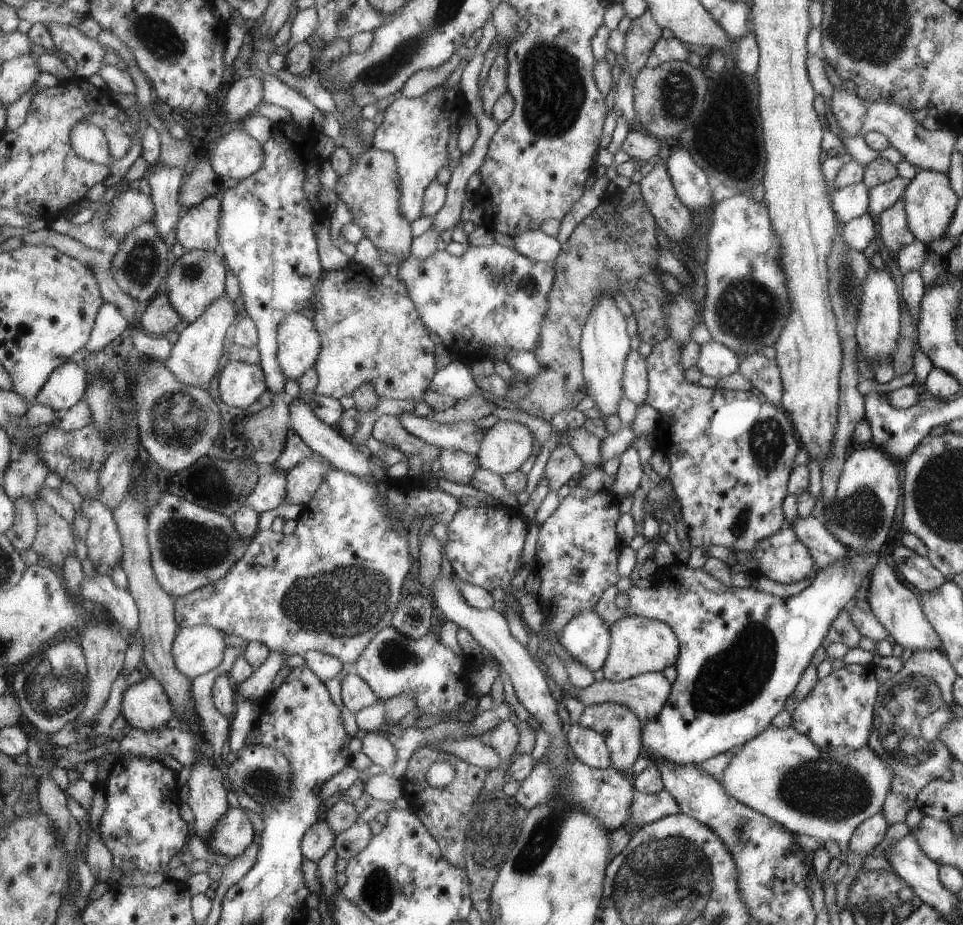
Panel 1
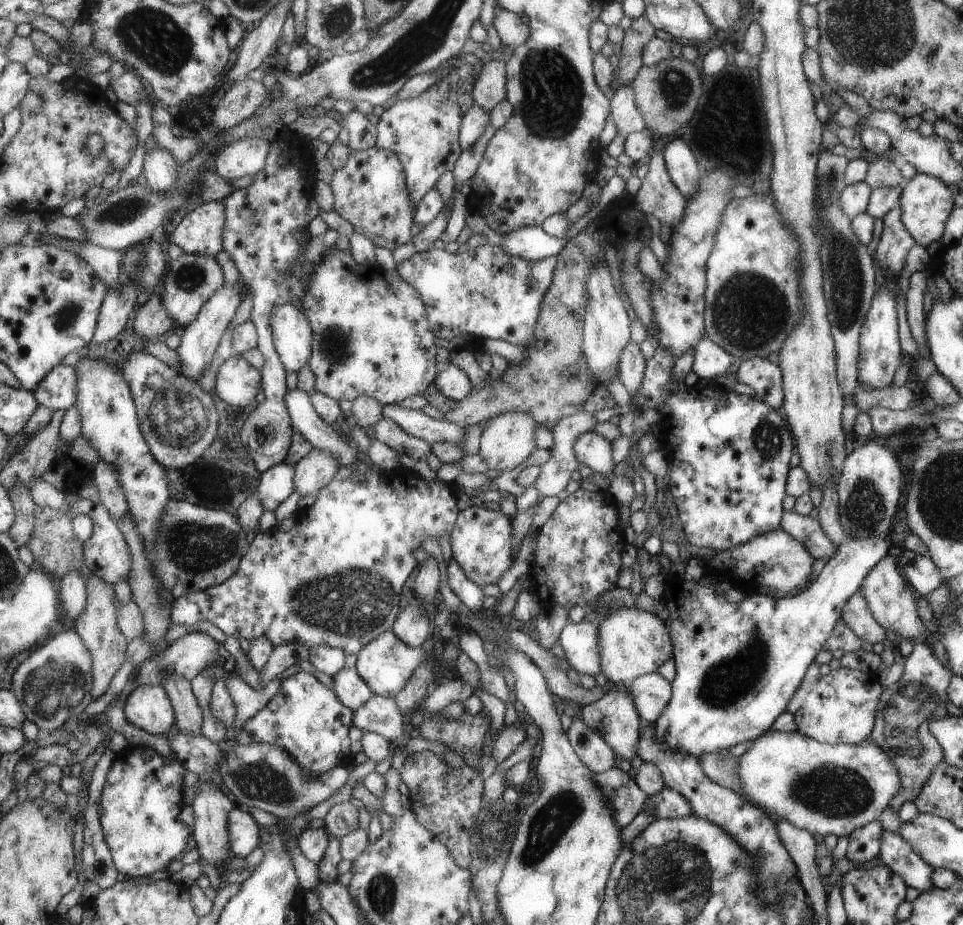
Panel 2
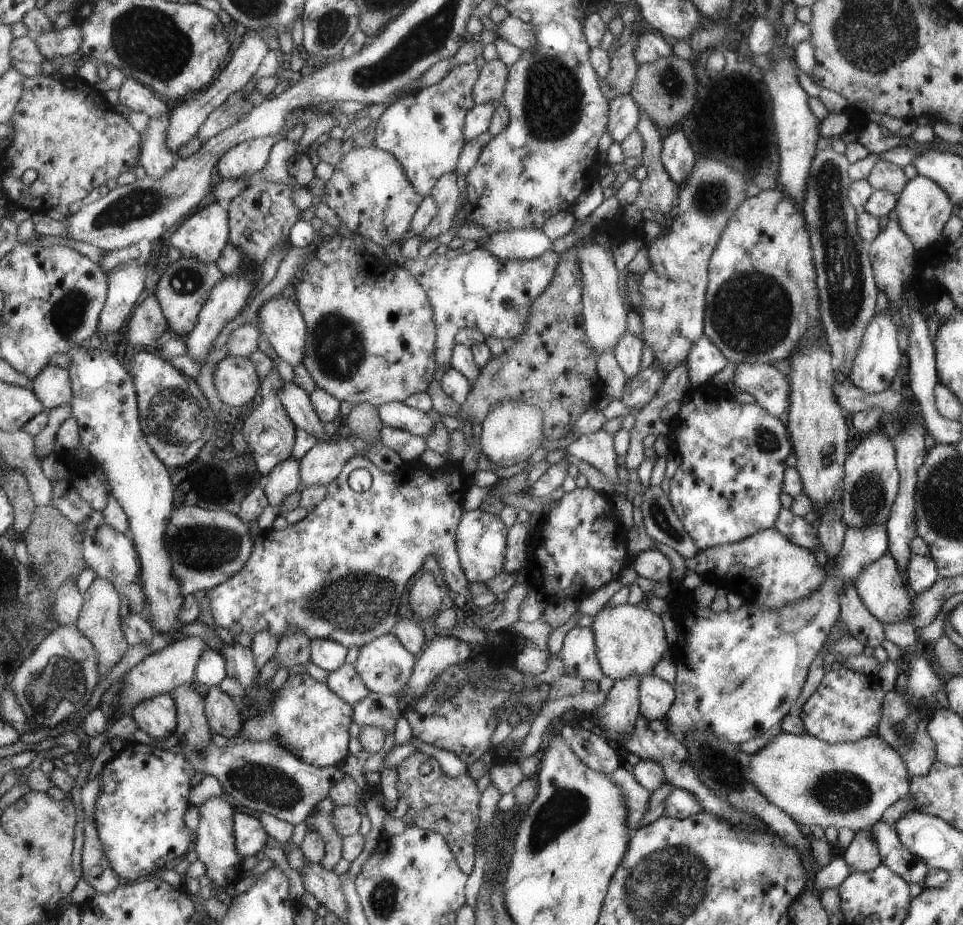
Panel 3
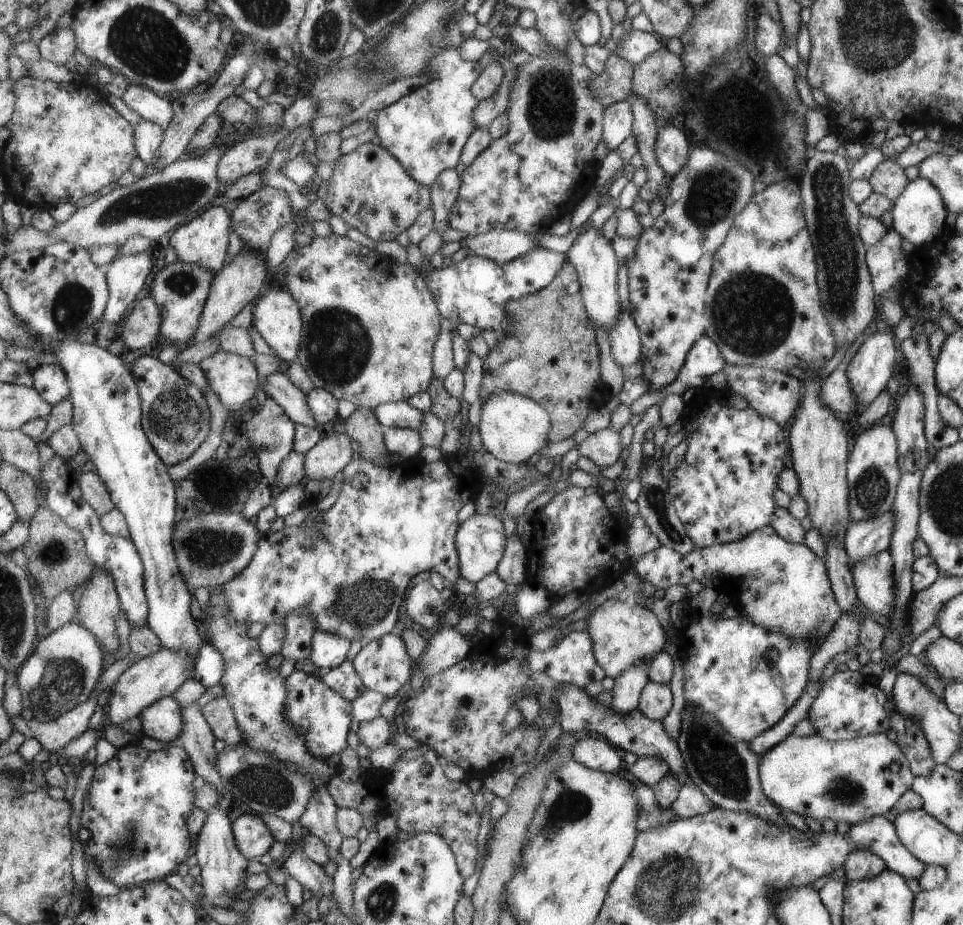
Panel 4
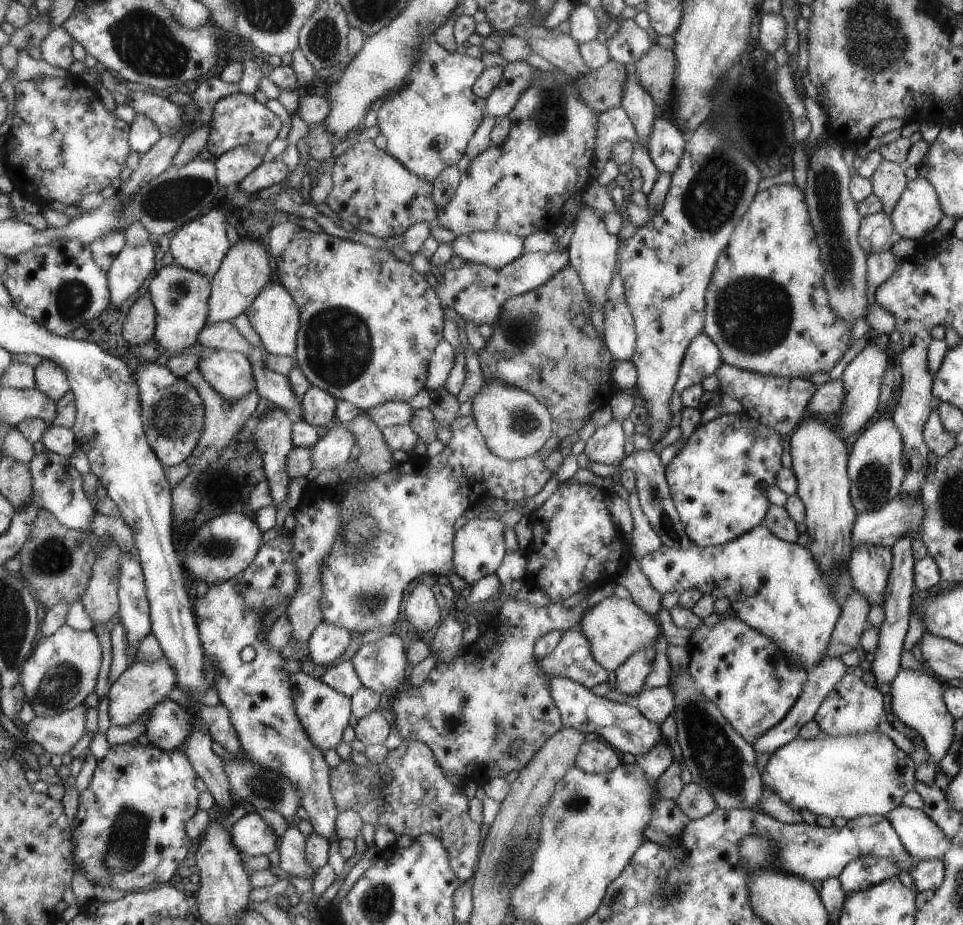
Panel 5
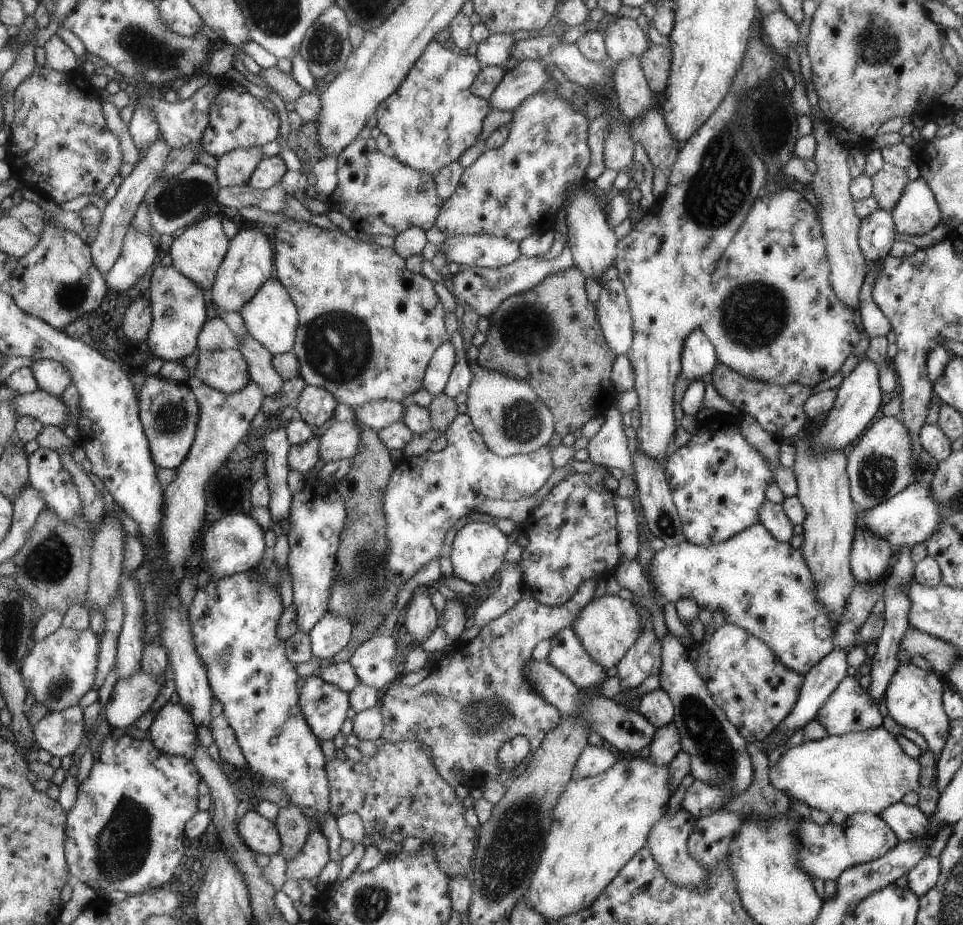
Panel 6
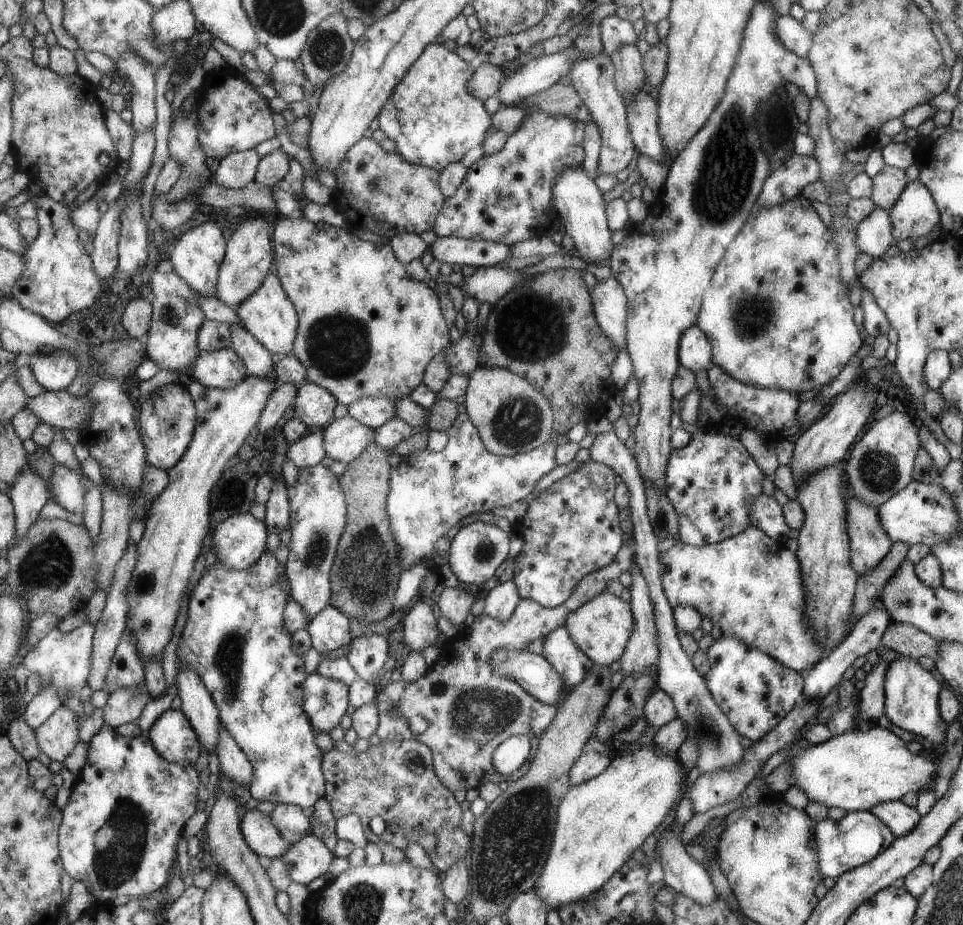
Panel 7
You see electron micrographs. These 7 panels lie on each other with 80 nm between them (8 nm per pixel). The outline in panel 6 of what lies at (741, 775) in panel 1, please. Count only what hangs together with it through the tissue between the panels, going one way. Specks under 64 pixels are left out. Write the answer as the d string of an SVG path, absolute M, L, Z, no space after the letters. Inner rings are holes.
M878 726L864 731L844 735L825 735L822 739L805 742L789 748L773 768L768 770L769 782L785 792L790 800L805 803L827 814L841 811L845 815L867 813L879 815L885 808L899 802L904 794L920 785L920 763L901 750L895 736Z

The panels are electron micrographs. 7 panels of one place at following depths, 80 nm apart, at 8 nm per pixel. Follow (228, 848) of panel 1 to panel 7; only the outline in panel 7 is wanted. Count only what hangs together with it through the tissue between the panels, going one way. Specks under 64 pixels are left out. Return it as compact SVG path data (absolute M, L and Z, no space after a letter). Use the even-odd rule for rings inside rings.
M257 808L245 812L241 828L249 846L259 856L268 856L271 860L282 858L290 849L290 842L281 834L272 815L263 814Z

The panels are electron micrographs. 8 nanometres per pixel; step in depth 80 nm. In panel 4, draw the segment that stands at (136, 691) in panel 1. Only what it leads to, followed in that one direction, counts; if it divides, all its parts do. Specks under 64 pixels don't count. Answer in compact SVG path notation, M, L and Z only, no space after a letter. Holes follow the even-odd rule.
M172 696L154 702L148 709L144 710L139 719L143 722L143 735L160 740L167 746L175 744L176 740L183 734L185 726L183 708Z

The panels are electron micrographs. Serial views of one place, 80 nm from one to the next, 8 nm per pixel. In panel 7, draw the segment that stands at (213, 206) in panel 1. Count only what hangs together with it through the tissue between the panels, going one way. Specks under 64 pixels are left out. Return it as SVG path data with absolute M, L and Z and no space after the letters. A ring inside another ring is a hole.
M207 221L198 227L189 229L184 235L174 238L175 246L170 256L173 270L189 283L199 295L217 298L220 282L220 268L224 261L228 241L223 228L215 221Z

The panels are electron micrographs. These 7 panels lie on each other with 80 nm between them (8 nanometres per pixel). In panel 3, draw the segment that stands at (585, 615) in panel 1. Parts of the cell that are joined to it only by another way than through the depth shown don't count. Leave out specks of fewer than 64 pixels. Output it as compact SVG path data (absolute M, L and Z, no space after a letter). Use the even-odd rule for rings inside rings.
M575 625L568 630L563 638L561 649L554 655L561 660L565 676L575 676L584 683L585 681L598 682L604 675L596 657L595 638L590 627Z

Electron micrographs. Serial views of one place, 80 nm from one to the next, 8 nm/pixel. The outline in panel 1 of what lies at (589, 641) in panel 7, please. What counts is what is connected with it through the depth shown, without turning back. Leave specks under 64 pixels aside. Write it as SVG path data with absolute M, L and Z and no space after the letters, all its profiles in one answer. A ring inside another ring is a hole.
M641 615L622 616L608 625L609 648L604 665L600 668L604 678L609 682L618 683L649 671L659 671L671 666L680 652L679 640L673 634L668 623L657 619L648 619Z

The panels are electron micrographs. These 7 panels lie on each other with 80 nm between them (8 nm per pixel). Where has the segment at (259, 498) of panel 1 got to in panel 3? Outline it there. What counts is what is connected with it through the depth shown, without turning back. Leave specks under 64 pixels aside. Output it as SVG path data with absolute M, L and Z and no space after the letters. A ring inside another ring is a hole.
M293 457L280 462L264 481L264 489L270 504L278 507L289 494L302 485L301 463Z

